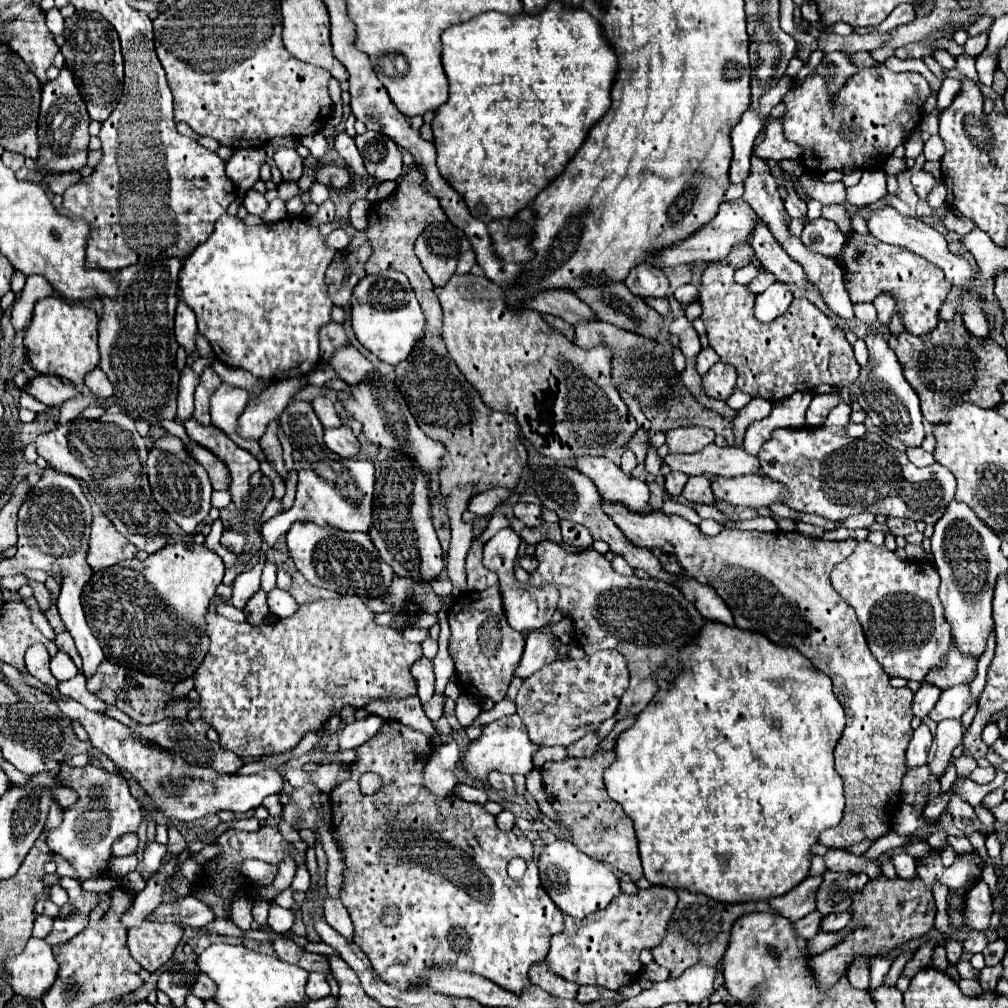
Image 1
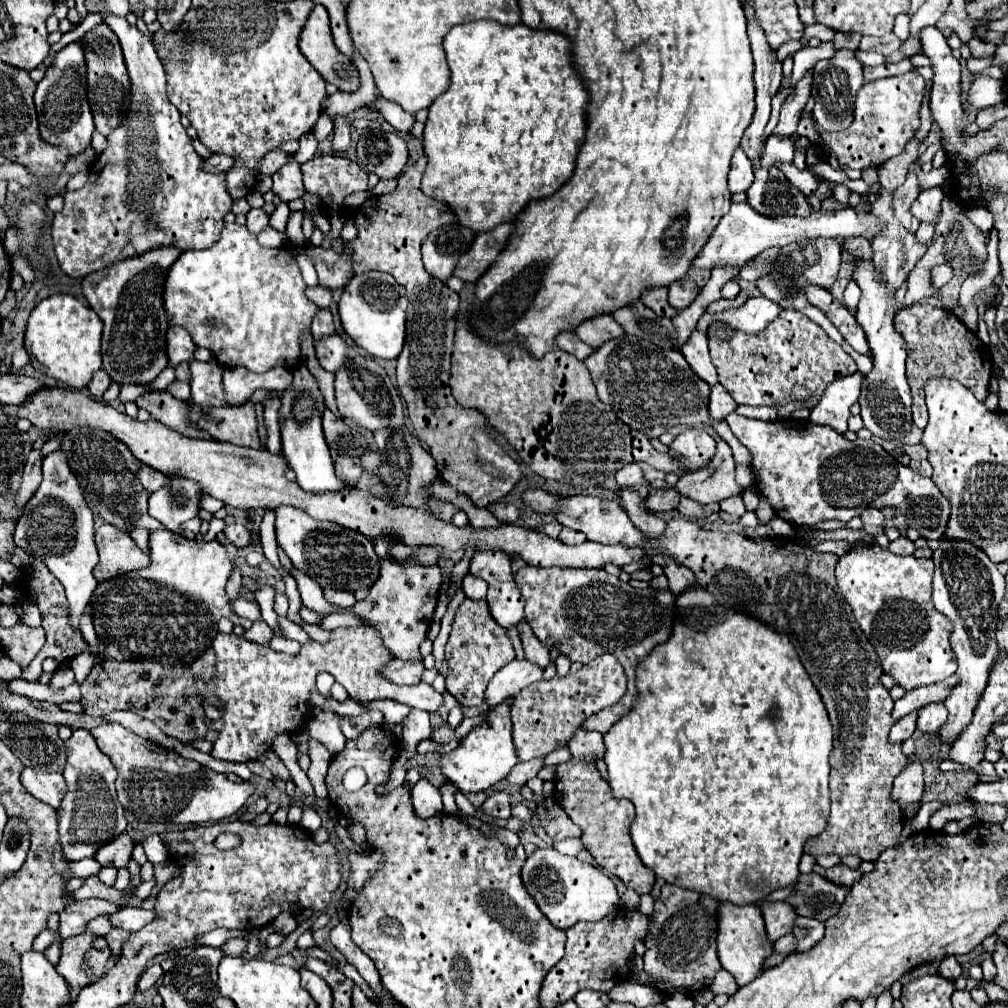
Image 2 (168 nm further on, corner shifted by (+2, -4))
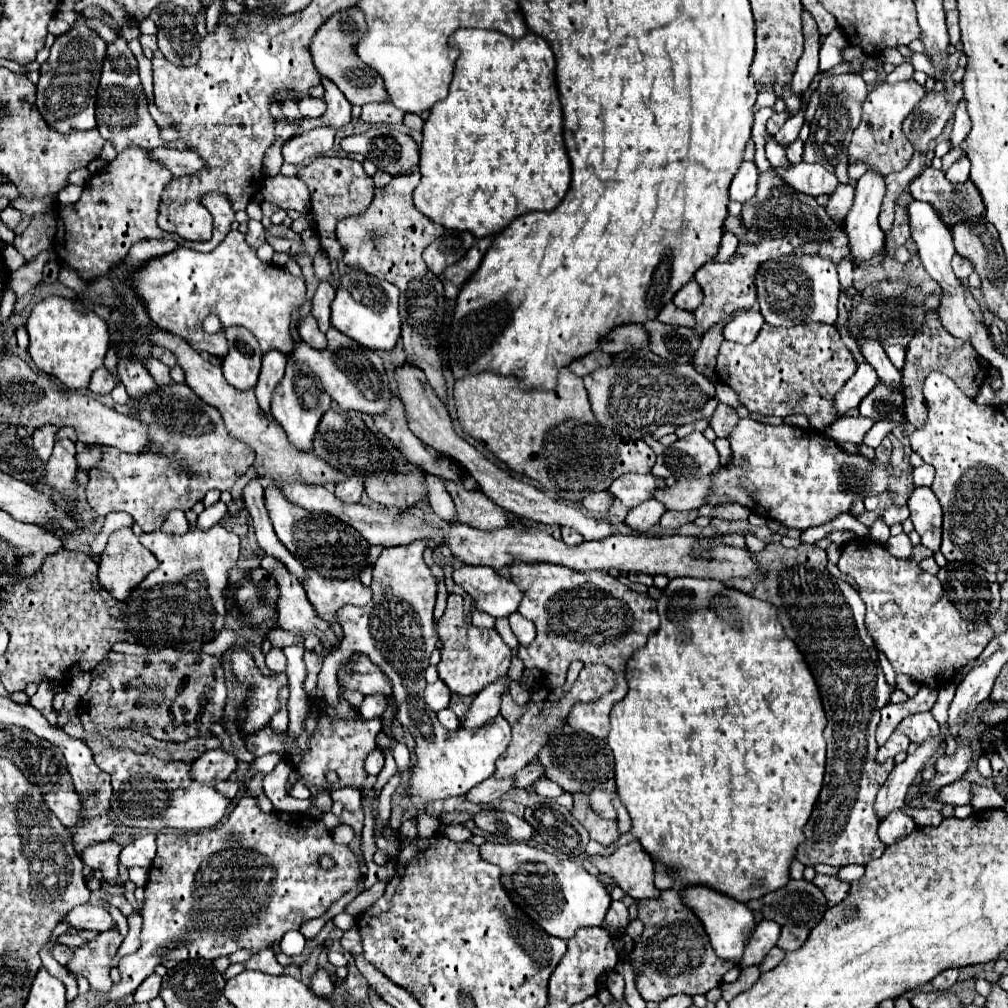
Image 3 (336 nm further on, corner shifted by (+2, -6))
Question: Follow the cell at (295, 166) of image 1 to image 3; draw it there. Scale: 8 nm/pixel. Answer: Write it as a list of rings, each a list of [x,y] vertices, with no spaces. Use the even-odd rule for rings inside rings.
[[[267,177],[263,183],[263,197],[281,209],[295,209],[299,213],[309,211],[309,189],[297,177]]]

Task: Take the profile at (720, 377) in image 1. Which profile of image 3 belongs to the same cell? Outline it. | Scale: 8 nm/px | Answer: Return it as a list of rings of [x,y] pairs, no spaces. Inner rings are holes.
[[[719,405],[717,407],[717,411],[713,413],[713,417],[711,417],[711,427],[713,427],[713,431],[717,433],[717,437],[729,437],[729,431],[733,431],[733,427],[737,425],[737,421],[739,421],[739,417],[737,417],[737,413],[735,413],[735,409],[731,409],[731,407],[727,407],[727,405]]]

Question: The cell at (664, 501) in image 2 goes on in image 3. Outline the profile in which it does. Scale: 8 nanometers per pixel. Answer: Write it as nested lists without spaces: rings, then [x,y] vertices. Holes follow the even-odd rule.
[[[647,499],[639,507],[627,513],[625,525],[629,525],[637,533],[647,533],[653,525],[659,523],[663,513],[665,513],[665,507],[661,503],[657,503],[655,499]]]

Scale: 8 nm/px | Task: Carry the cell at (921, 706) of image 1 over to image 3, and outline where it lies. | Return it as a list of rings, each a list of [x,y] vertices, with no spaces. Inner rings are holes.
[[[895,731],[895,733],[891,735],[891,739],[889,739],[883,747],[879,747],[875,759],[877,759],[877,763],[883,763],[883,761],[895,757],[895,755],[901,753],[901,751],[907,751],[907,747],[909,747],[909,739],[907,739],[903,733]]]

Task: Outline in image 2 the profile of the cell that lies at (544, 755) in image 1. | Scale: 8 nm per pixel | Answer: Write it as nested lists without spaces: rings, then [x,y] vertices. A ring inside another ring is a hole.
[[[543,757],[533,759],[533,761],[525,761],[525,763],[517,763],[517,765],[513,767],[513,771],[509,773],[507,779],[509,779],[511,783],[515,783],[515,785],[525,785],[527,779],[535,777],[541,767],[543,767]]]

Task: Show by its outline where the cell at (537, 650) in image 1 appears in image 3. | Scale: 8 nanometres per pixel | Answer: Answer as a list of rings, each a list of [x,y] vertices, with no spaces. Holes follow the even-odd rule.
[[[505,675],[501,679],[497,679],[495,683],[491,683],[489,687],[485,687],[485,691],[481,691],[481,695],[477,695],[473,699],[473,703],[469,705],[465,717],[461,719],[461,727],[483,727],[485,723],[493,721],[499,715],[499,707],[501,707],[501,693],[507,691],[511,685],[511,679]]]

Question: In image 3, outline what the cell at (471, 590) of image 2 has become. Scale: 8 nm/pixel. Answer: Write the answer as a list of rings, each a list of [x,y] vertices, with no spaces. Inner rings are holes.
[[[473,603],[473,625],[475,627],[487,627],[487,629],[493,629],[495,627],[495,619],[491,617],[491,615],[485,615],[485,613],[481,613],[481,611],[477,611],[475,609],[475,603]]]

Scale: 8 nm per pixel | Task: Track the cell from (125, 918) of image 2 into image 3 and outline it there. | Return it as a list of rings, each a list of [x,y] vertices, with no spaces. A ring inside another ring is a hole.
[[[91,903],[79,905],[73,911],[69,911],[63,923],[75,929],[93,929],[93,931],[107,931],[115,927],[115,921],[111,919],[111,915],[103,907],[97,907]]]

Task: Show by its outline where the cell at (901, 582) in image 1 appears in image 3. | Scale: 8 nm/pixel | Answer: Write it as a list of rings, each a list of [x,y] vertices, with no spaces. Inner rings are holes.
[[[851,541],[843,547],[837,563],[841,573],[849,573],[859,585],[859,595],[867,605],[865,625],[875,645],[887,655],[895,673],[905,673],[925,687],[941,687],[967,661],[981,655],[993,639],[991,625],[965,621],[945,595],[941,581],[925,573],[913,559],[897,559],[883,545]]]

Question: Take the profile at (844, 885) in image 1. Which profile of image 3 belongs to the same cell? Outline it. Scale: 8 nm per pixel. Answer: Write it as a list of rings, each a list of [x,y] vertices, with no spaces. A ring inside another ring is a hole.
[[[789,881],[785,887],[757,899],[749,901],[747,907],[753,913],[761,913],[763,919],[775,921],[777,925],[799,925],[813,929],[827,911],[825,895],[807,881]]]

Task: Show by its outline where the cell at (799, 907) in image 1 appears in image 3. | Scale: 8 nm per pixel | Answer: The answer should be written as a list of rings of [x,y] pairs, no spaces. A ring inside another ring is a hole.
[[[761,921],[753,935],[749,937],[749,943],[745,945],[745,953],[743,953],[743,961],[739,965],[743,967],[751,967],[751,965],[759,965],[763,961],[763,957],[767,955],[767,951],[777,943],[781,933],[781,927],[773,921]]]

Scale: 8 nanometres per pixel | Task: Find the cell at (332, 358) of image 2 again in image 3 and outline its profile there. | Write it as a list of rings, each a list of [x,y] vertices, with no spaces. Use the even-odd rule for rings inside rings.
[[[307,315],[307,317],[299,319],[299,323],[297,323],[297,331],[299,331],[301,339],[303,339],[307,345],[315,347],[315,349],[323,349],[323,347],[327,345],[325,333],[319,331],[317,321],[313,319],[313,315]]]

